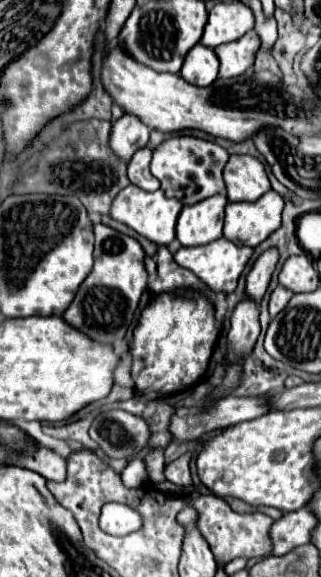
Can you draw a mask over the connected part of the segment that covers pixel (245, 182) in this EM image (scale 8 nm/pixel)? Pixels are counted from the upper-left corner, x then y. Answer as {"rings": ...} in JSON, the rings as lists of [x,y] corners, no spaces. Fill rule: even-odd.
{"rings":[[[232,155],[224,167],[228,201],[254,201],[270,191],[264,165],[250,155]]]}

